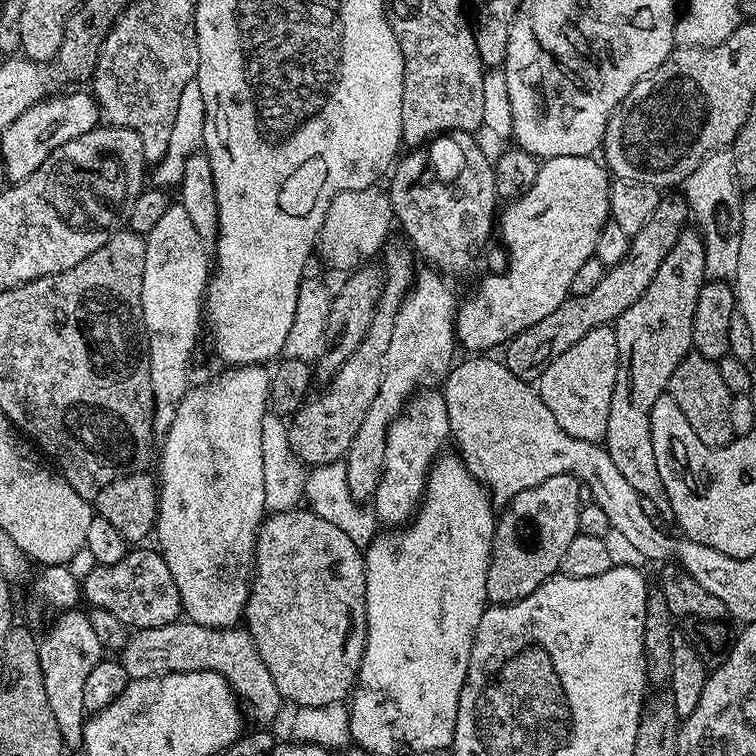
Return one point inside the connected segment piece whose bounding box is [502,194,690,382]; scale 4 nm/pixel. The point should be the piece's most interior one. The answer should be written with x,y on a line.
526,356

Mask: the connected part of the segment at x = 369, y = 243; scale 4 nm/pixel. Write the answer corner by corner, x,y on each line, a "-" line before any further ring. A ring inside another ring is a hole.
379,187
351,188
340,192
330,202
330,210
320,227
318,241
318,256
321,256
328,264
336,268
348,268
355,270
365,262
371,261
372,256
385,247
384,239
388,231
394,228
392,203
388,200
387,191

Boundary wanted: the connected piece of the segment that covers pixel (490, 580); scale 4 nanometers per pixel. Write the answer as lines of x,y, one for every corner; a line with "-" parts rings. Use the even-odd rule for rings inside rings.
555,476
546,478
538,486
530,486
520,493
519,503
524,503
524,508
508,506
503,513
499,513
496,521
496,533
492,539
492,561
486,574
486,594
492,604
513,604
538,590
551,576
560,572
560,563
566,555
566,549
574,538
580,535
579,512
581,510
580,493
582,485
575,476

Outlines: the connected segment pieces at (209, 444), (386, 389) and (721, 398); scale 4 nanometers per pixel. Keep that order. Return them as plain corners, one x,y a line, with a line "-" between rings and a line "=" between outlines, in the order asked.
241,364
229,367
228,372
208,380
205,384
189,387
188,393
182,398
178,410
171,423
170,430
163,437
162,476
158,478
160,507
156,509
156,527
154,540
157,540
166,566
170,566
170,574
174,574
174,582
178,586
180,607
183,615
194,624
210,628
234,628
244,619
244,608
248,604
248,589
256,563
256,533
266,519
266,482
262,482
262,418
270,410
268,387
272,381
269,369
258,364
=
417,271
416,279
408,290
394,324
394,335
390,338
390,350
386,350
384,359
384,373
382,374
382,386
378,386
378,395
374,402
370,402
370,410
366,410
366,418
362,418
362,426
358,426
358,434
354,434
354,442
350,446
346,457
348,467
349,488
352,495
360,502
371,501
376,494
376,487
382,478
384,459
386,458
386,434
389,426
396,421
397,416
404,411
405,404
412,399
414,393
421,387
420,384
428,375
443,378
452,371
454,359
452,355
458,352
456,339
456,313
458,311
458,299
452,293
452,288
447,284
439,271
=
695,354
685,356
670,378
667,395
672,396
674,402
678,402
678,410
686,414
686,422
690,422
694,434
698,434
698,438
702,438
706,446
717,449
732,443
735,437
731,422
733,394
726,390
726,382
722,382
717,361

